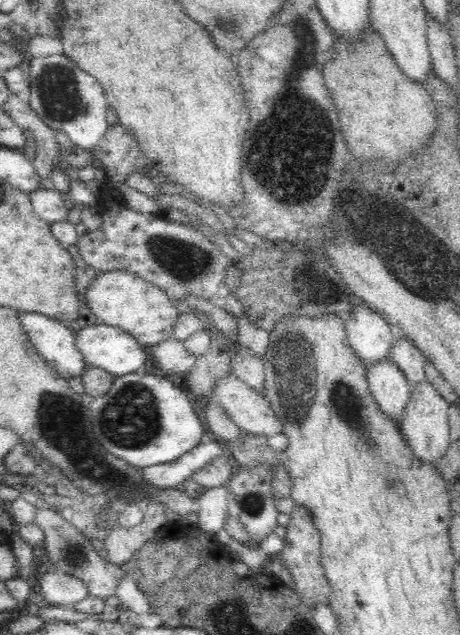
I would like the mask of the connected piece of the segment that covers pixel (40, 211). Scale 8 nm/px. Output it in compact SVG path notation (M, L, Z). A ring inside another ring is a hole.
M36 189L28 194L32 211L44 222L55 223L67 220L68 210L64 206L63 193L58 189Z

